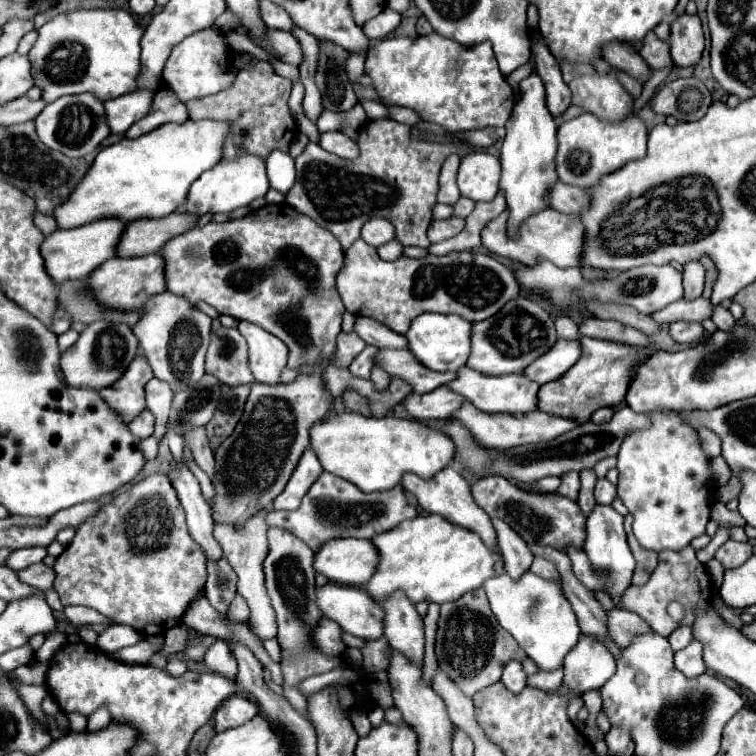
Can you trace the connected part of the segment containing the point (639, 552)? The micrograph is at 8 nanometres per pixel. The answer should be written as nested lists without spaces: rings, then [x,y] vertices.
[[[629,513],[629,515],[625,517],[625,531],[627,531],[627,541],[629,541],[629,547],[631,547],[631,551],[633,551],[633,557],[635,557],[635,561],[637,561],[633,579],[649,579],[651,573],[653,573],[653,569],[657,567],[657,553],[649,551],[649,549],[643,549],[643,547],[637,543],[637,539],[635,539],[633,531],[631,531],[631,523],[633,523],[633,515]]]

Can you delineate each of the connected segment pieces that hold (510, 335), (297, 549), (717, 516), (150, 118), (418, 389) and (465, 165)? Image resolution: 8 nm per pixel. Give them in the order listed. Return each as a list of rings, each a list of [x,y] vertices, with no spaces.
[[[515,297],[509,303],[505,303],[505,307],[493,317],[475,323],[471,337],[473,337],[473,351],[469,355],[467,367],[471,367],[481,375],[493,375],[493,377],[523,373],[529,367],[529,363],[545,355],[557,341],[555,325],[547,309],[527,297]]]
[[[269,528],[267,541],[269,541],[269,555],[263,563],[265,569],[265,587],[271,599],[271,607],[277,613],[279,625],[279,645],[283,651],[283,677],[285,683],[297,687],[305,677],[331,671],[339,665],[345,665],[343,659],[325,657],[319,653],[311,643],[311,631],[317,627],[319,619],[323,617],[319,607],[315,605],[315,569],[313,569],[313,553],[311,549],[297,541],[293,534],[278,528]]]
[[[714,501],[711,506],[711,519],[717,523],[731,523],[744,527],[746,521],[741,517],[738,511],[731,511],[721,501]]]
[[[169,87],[157,89],[155,95],[153,95],[153,103],[151,103],[149,115],[145,115],[137,123],[133,123],[129,127],[129,131],[125,133],[125,137],[135,139],[135,137],[141,137],[141,135],[157,129],[159,125],[183,123],[187,119],[189,119],[187,117],[187,107],[177,99],[177,95]]]
[[[381,349],[375,357],[375,365],[383,367],[391,377],[401,377],[411,383],[413,393],[429,393],[441,385],[451,383],[455,373],[437,373],[423,367],[409,349]]]
[[[467,153],[461,159],[457,185],[463,197],[473,201],[491,201],[497,195],[501,163],[489,153]]]

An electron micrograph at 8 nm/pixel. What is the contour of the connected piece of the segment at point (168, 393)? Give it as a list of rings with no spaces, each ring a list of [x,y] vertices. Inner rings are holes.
[[[151,379],[145,387],[147,393],[147,409],[155,413],[157,417],[157,427],[167,427],[167,419],[169,419],[169,409],[171,409],[171,399],[173,399],[173,391],[171,387],[167,387],[167,383],[159,381],[159,379]]]

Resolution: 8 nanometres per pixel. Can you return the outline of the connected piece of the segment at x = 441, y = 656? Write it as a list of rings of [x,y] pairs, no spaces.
[[[475,589],[471,593],[465,593],[457,601],[441,605],[435,655],[439,667],[469,697],[473,697],[483,687],[497,683],[507,661],[523,661],[527,657],[525,653],[521,655],[521,647],[515,643],[515,639],[503,627],[499,627],[495,615],[489,609],[483,589]]]

